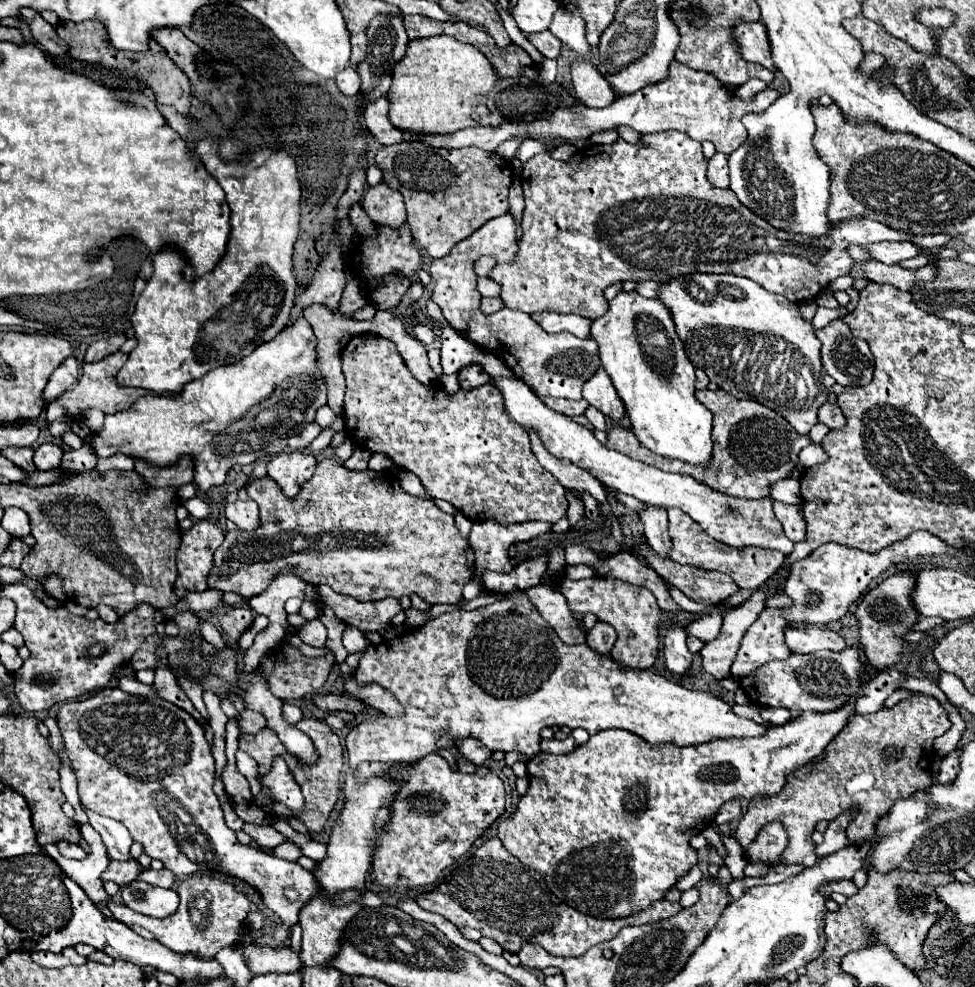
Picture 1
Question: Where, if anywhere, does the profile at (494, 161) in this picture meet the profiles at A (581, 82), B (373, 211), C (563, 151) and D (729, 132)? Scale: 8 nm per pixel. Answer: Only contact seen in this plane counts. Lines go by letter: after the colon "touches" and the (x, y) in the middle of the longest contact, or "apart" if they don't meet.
A: apart
B: touches (401, 195)
C: apart
D: touches (450, 148)

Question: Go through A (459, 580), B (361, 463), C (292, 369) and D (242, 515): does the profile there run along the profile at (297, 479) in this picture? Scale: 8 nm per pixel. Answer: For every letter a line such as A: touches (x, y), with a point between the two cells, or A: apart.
A: touches (301, 488)
B: apart
C: touches (277, 454)
D: apart

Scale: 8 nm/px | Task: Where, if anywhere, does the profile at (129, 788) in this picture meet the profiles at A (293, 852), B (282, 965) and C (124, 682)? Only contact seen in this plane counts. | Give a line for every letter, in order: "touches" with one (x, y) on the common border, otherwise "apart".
A: touches (285, 858)
B: touches (279, 946)
C: touches (132, 694)

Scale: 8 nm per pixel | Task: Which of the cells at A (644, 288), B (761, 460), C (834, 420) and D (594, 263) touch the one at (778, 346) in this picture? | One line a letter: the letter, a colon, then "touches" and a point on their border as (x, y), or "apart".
A: touches (658, 290)
B: touches (766, 406)
C: touches (818, 411)
D: touches (735, 275)

